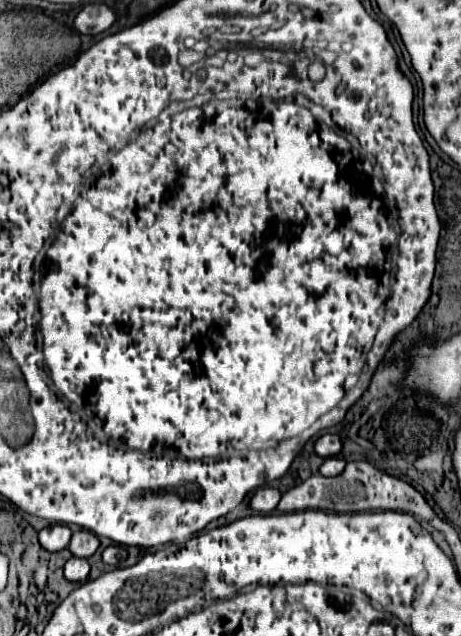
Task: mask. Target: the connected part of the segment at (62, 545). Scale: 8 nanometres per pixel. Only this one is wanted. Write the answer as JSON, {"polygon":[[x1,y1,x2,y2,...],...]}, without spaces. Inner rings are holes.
{"polygon":[[48,525,38,533,38,541,42,545,42,549,56,553,68,547,70,543,70,527,68,525]]}

